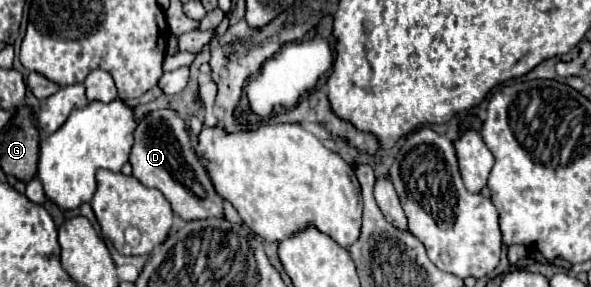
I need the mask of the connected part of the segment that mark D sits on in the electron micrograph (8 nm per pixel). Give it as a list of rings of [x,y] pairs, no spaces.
[[[157,110],[139,120],[135,128],[135,144],[129,156],[133,176],[147,188],[157,188],[173,212],[183,220],[205,220],[223,218],[223,200],[217,196],[205,168],[193,152],[187,122],[173,110]]]

